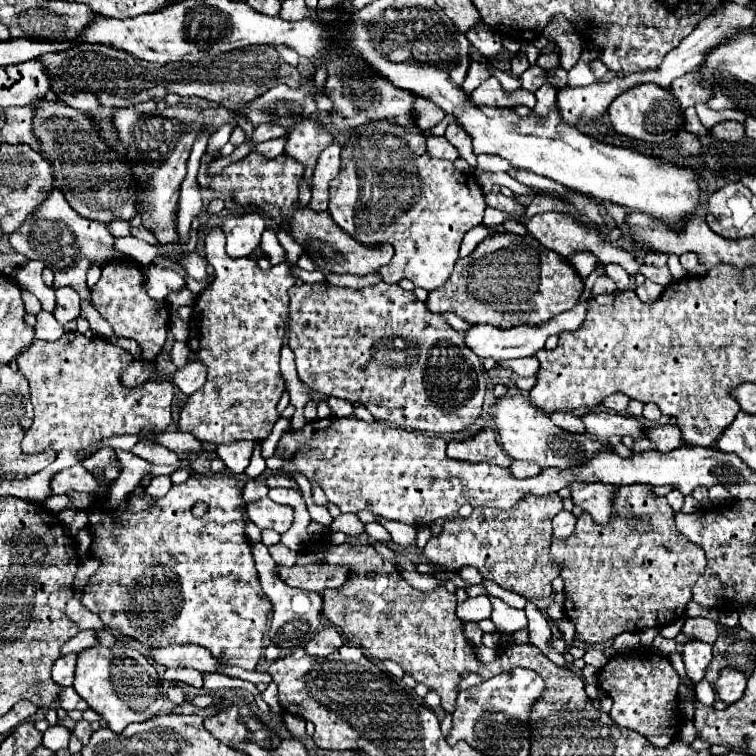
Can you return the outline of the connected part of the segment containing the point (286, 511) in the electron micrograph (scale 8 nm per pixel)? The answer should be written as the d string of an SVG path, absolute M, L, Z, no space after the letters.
M263 497L259 501L245 505L247 517L259 527L259 529L275 529L277 533L285 533L295 517L295 509L289 505L273 503L269 497Z

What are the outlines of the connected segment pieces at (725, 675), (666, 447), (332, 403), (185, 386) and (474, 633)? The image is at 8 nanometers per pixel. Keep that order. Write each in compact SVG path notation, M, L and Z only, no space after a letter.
M723 669L719 679L715 681L715 691L717 691L717 697L731 705L735 703L739 697L743 697L743 691L745 691L745 685L747 685L747 679L741 671L735 671L735 669Z
M661 425L661 427L647 427L645 429L645 437L661 451L661 453L667 453L675 447L681 447L683 441L681 441L681 431L677 425Z
M327 397L327 403L333 409L333 415L353 415L353 407L349 401L343 401L337 397Z
M189 359L181 369L177 369L173 375L167 375L167 377L173 379L173 385L183 393L183 399L185 399L205 385L207 367L199 359Z
M467 623L465 625L465 639L471 647L479 647L481 645L481 637L483 637L483 631L477 627L477 623Z

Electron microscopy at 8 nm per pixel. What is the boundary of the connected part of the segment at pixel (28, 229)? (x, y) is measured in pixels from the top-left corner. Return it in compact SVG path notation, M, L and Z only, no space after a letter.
M53 189L49 199L43 201L37 207L37 211L33 211L27 217L27 221L21 225L21 229L17 229L17 233L9 235L9 241L11 241L11 247L17 253L25 255L27 259L39 259L39 261L43 259L43 263L55 273L53 289L63 287L63 285L73 287L82 298L80 316L89 321L93 335L99 335L99 337L105 337L105 339L109 339L113 335L109 323L92 306L91 295L86 285L86 274L89 267L93 267L93 265L105 267L107 263L119 261L123 257L115 249L115 237L109 233L105 223L81 217L79 213L75 213L69 207L65 197L61 197L61 191Z

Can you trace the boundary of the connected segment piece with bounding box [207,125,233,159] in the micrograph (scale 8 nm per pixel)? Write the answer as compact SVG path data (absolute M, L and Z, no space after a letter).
M223 125L223 129L219 129L217 133L213 133L213 135L209 137L209 143L207 143L207 155L211 155L213 159L221 157L221 155L219 155L219 151L221 151L221 147L229 141L231 131L233 131L233 127L231 127L231 125Z

